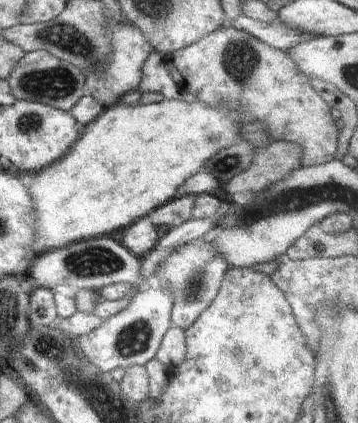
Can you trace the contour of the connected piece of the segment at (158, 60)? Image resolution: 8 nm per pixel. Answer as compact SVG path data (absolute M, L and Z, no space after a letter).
M153 50L148 59L142 65L142 79L140 79L139 90L141 92L158 93L166 100L183 99L176 83L166 71L166 57L162 53Z

